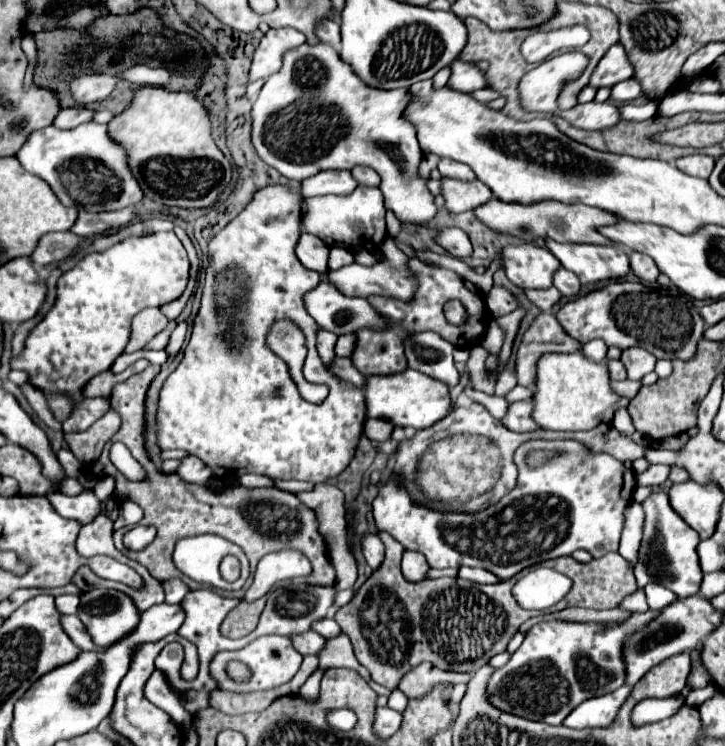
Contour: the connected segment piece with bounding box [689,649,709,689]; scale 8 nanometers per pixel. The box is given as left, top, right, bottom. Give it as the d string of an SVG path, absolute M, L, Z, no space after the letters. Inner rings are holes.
M697 649L691 653L691 659L693 659L693 671L691 671L691 675L689 675L689 683L691 683L693 689L699 689L699 687L707 685L707 677L709 677L709 675L707 675L705 667L701 665L699 651L697 651Z

